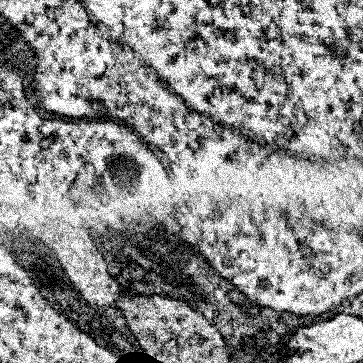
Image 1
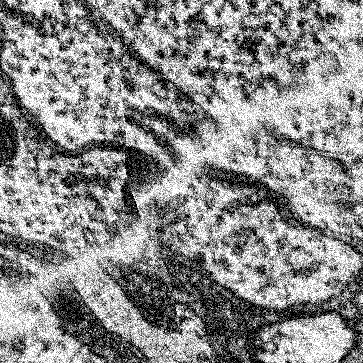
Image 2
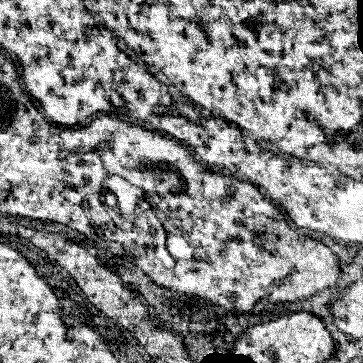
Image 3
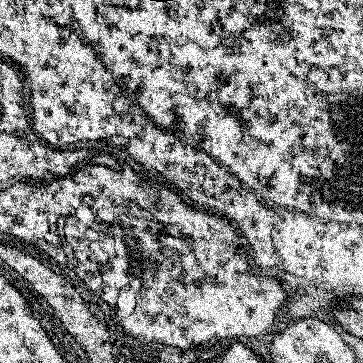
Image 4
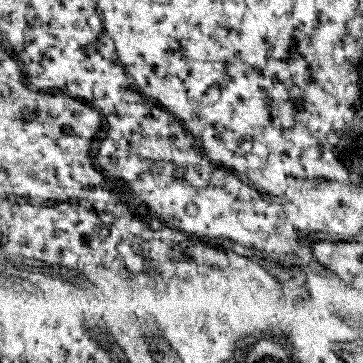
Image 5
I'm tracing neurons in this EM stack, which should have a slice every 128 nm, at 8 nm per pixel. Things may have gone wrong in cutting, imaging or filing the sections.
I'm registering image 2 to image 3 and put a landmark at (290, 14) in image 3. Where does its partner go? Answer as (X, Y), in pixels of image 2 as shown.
(284, 16)

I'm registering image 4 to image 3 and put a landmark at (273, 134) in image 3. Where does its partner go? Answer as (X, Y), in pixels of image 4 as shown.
(257, 175)

